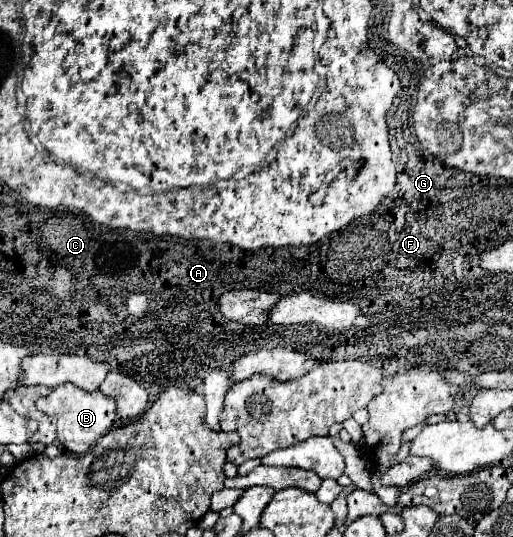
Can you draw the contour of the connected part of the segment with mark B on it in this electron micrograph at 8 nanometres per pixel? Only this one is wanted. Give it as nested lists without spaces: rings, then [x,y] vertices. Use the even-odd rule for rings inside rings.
[[[63,384],[55,388],[47,398],[37,400],[37,408],[49,416],[57,418],[57,440],[69,454],[85,454],[91,446],[107,434],[115,422],[115,400],[105,398],[99,390],[85,392],[73,384]]]

